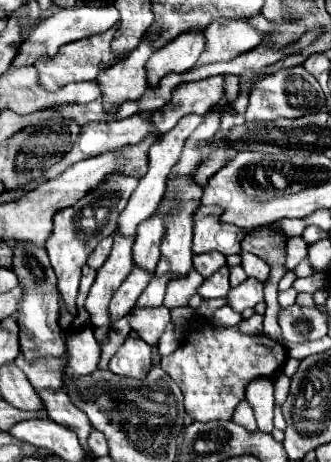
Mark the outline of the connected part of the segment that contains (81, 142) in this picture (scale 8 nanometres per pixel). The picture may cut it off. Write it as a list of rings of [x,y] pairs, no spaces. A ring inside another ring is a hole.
[[[139,113],[133,117],[125,117],[119,121],[107,121],[107,123],[87,123],[81,127],[81,135],[75,141],[73,149],[51,169],[45,171],[43,179],[53,179],[59,173],[63,173],[69,165],[95,157],[99,153],[119,149],[123,145],[139,143],[151,129],[149,115]]]

